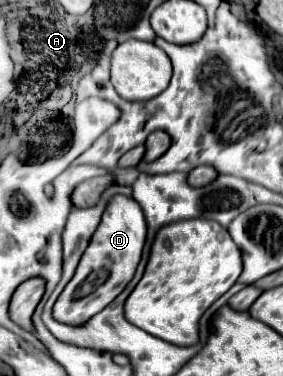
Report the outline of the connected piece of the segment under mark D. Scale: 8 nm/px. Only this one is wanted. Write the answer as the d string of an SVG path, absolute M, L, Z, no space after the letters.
M115 195L105 207L101 223L95 229L73 279L59 295L53 307L53 317L67 325L81 325L89 317L99 313L103 307L107 307L133 279L141 259L145 233L147 233L147 223L143 217L143 209L139 209L139 203L133 197Z

